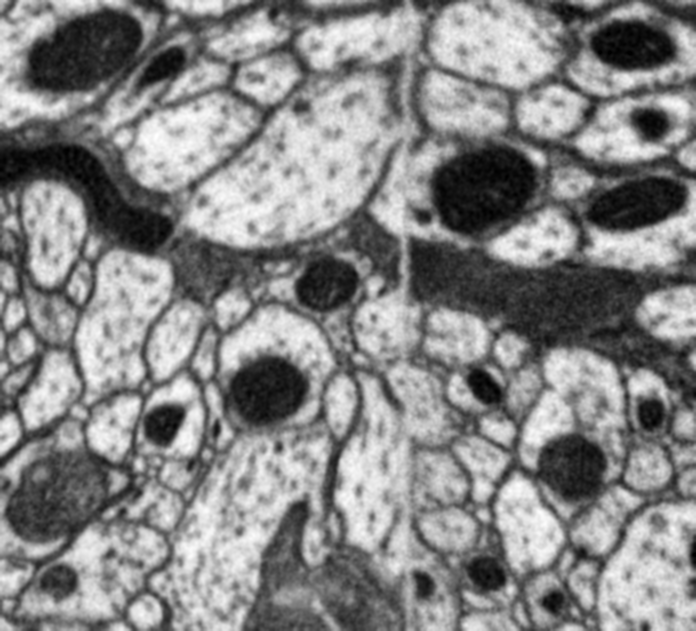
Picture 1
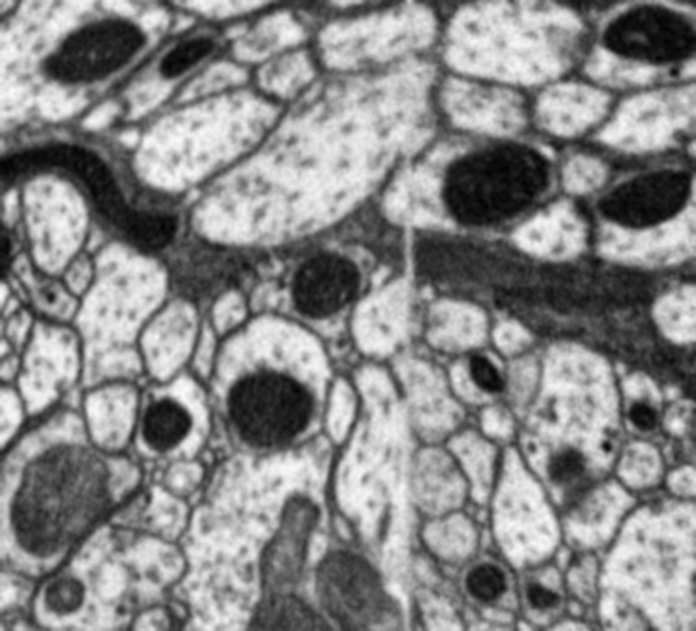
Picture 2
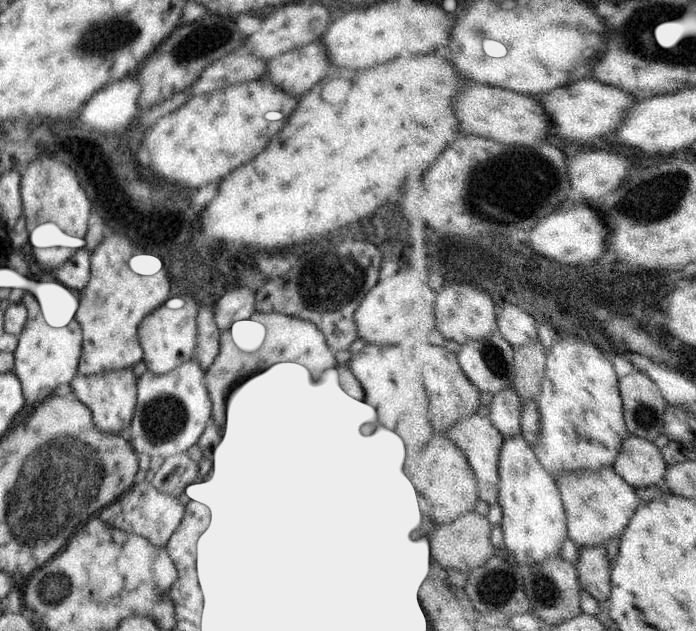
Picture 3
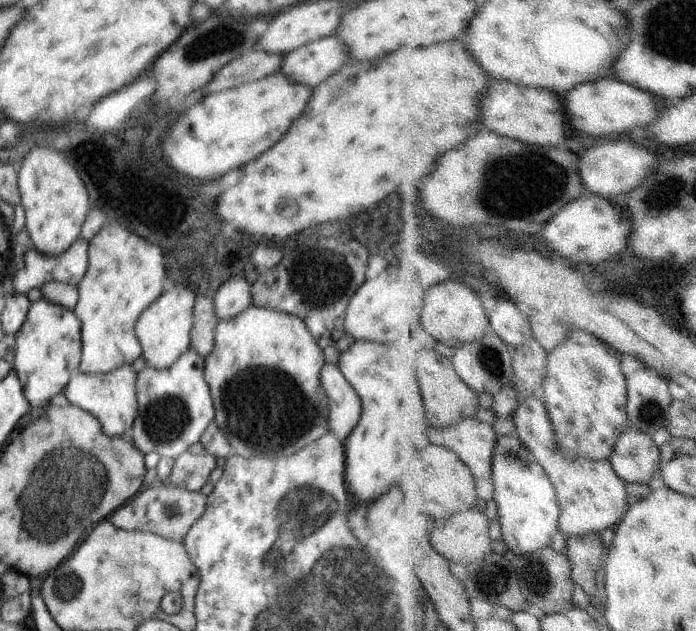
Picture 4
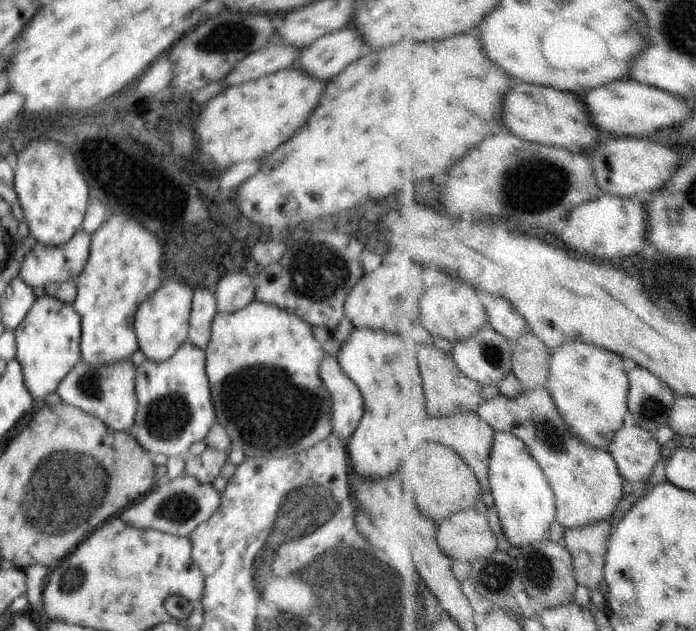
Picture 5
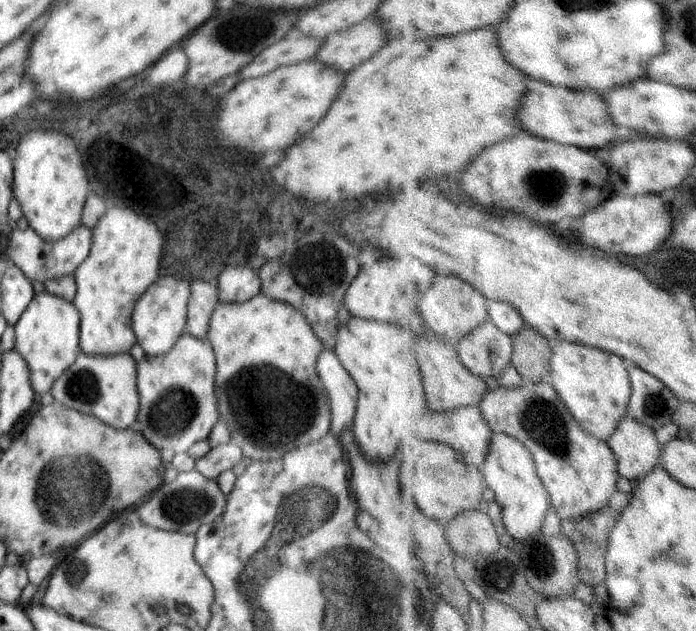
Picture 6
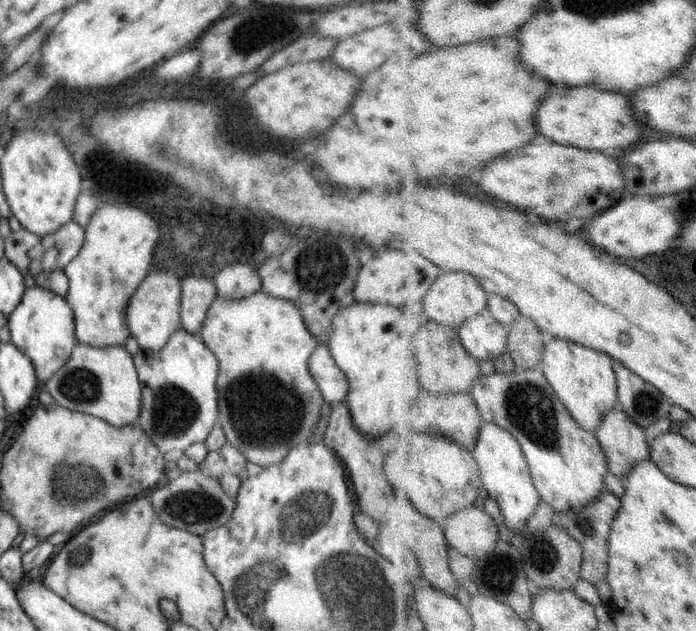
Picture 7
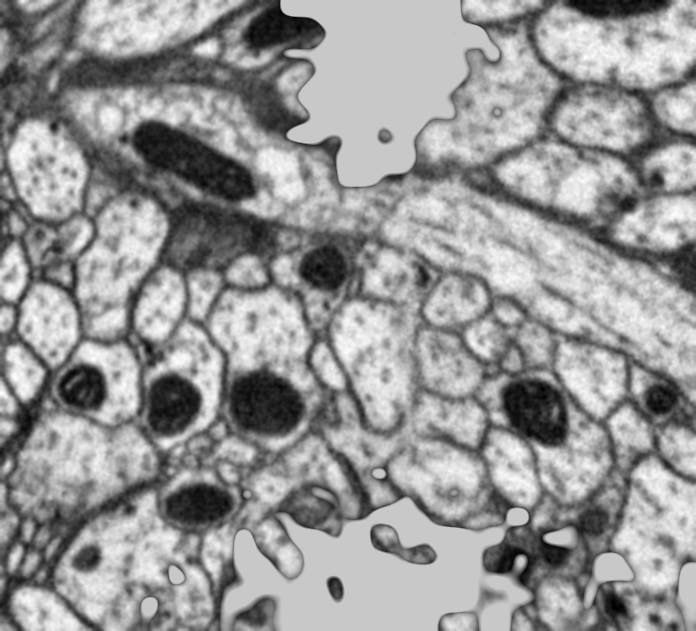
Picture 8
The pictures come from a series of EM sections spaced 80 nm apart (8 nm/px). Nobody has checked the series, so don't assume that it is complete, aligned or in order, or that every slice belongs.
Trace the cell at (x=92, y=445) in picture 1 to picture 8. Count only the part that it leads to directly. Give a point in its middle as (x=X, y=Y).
(x=103, y=381)

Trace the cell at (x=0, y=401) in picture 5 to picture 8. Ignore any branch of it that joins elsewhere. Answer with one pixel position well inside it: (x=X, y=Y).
(x=28, y=377)

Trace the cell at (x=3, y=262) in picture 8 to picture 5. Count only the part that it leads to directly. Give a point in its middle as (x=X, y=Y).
(x=15, y=308)

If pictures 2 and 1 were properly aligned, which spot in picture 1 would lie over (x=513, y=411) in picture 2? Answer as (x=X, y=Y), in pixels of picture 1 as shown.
(x=515, y=412)

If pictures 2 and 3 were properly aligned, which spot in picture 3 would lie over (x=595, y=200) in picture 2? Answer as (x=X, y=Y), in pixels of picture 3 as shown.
(x=594, y=202)

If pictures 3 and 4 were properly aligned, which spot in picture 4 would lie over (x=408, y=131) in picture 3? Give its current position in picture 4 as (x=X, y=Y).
(x=407, y=126)

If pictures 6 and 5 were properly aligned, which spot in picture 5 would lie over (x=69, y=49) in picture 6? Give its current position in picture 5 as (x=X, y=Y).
(x=69, y=49)

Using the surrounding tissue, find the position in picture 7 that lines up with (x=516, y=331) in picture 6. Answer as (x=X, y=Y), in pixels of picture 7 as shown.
(x=510, y=326)

